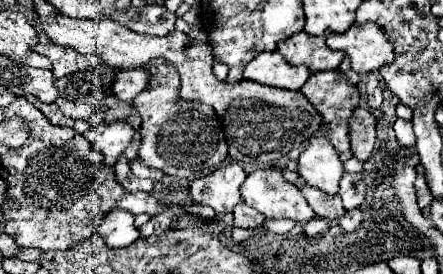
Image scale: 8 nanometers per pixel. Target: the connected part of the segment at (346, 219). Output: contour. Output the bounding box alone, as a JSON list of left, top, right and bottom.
[338,209,362,233]

